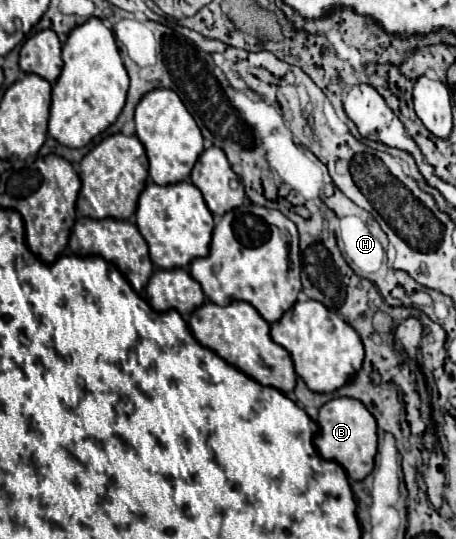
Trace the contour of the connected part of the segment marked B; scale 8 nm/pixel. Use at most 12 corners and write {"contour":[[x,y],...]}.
{"contour":[[361,401],[319,409],[313,443],[351,481],[371,473],[377,427]]}

